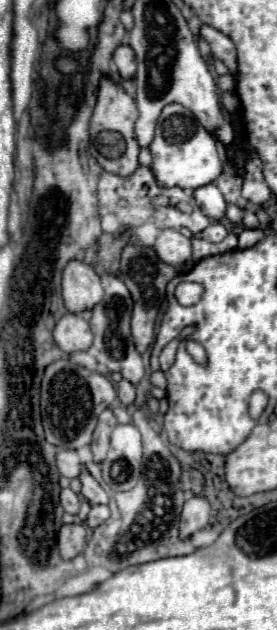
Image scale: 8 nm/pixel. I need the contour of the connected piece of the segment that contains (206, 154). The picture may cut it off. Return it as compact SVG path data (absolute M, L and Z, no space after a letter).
M168 104L156 124L156 136L150 144L152 152L152 172L158 184L180 186L180 188L200 188L218 178L222 162L216 150L216 142L210 132L180 104Z

